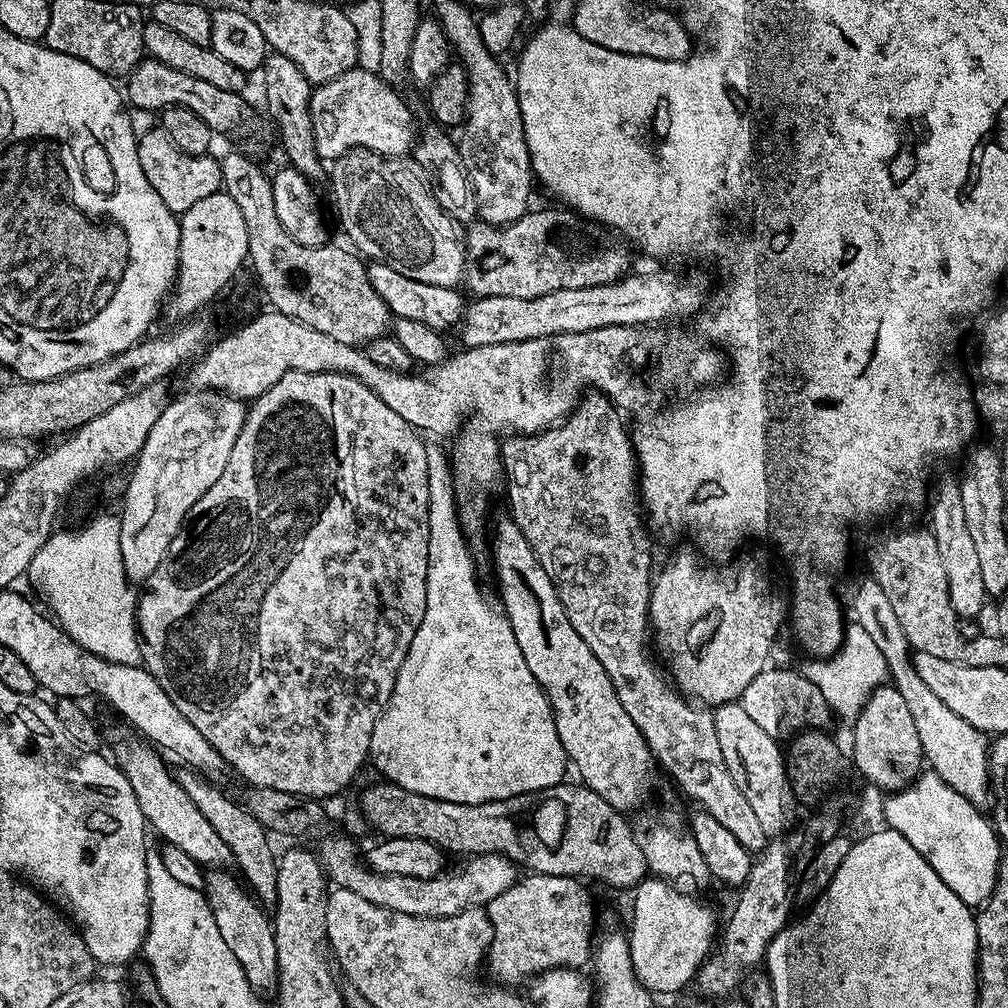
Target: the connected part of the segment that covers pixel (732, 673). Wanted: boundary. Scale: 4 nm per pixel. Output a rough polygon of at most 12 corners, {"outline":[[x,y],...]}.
{"outline":[[762,561],[655,573],[655,647],[704,706],[769,663],[786,600]]}

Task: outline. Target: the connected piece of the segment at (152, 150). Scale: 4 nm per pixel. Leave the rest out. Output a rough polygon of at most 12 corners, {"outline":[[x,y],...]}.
{"outline":[[157,126],[136,142],[158,198],[182,214],[221,191],[220,160]]}

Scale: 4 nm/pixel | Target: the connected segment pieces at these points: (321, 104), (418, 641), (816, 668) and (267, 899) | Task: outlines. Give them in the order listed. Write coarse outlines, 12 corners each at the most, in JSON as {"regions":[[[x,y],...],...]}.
{"regions":[[[359,66],[312,94],[321,161],[408,156],[408,104]],[[427,452],[426,613],[368,754],[481,804],[561,783],[544,687]],[[854,622],[834,655],[804,675],[837,721],[854,722],[889,679],[874,638]],[[193,769],[175,773],[265,911],[277,904],[266,828]]]}

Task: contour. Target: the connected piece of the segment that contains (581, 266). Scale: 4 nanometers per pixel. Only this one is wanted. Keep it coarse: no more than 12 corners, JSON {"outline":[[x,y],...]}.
{"outline":[[556,208],[467,225],[463,287],[529,300],[613,284],[630,248]]}

